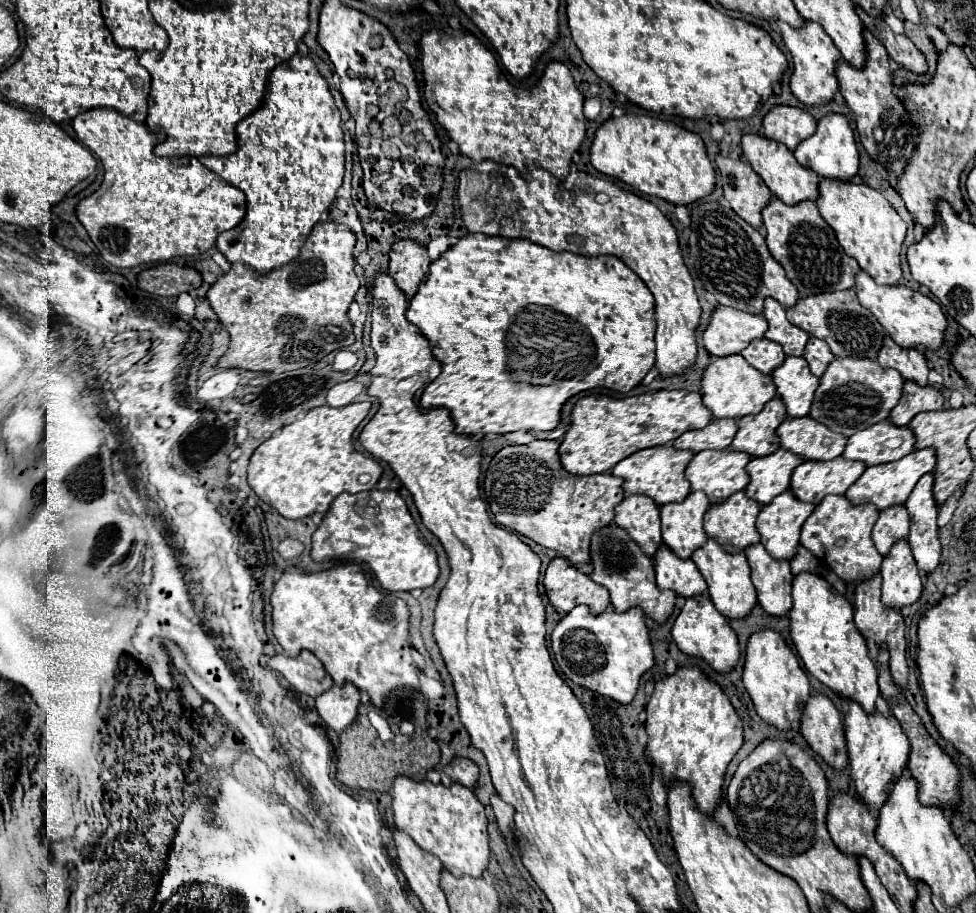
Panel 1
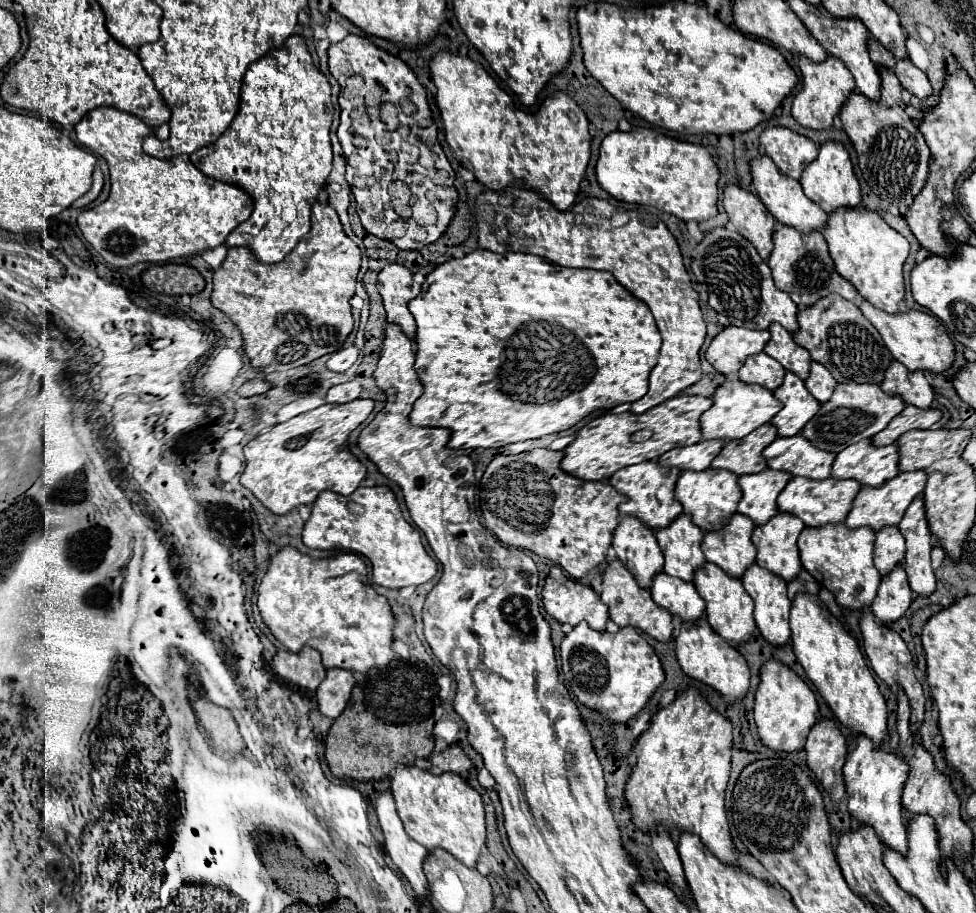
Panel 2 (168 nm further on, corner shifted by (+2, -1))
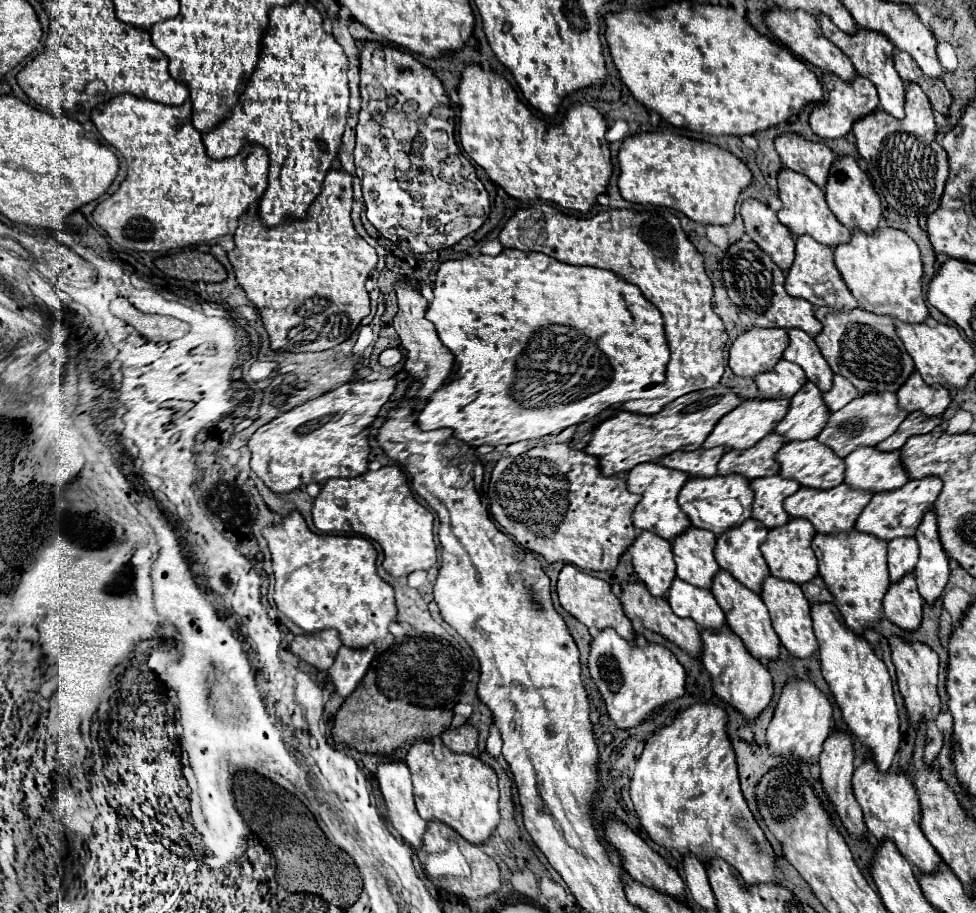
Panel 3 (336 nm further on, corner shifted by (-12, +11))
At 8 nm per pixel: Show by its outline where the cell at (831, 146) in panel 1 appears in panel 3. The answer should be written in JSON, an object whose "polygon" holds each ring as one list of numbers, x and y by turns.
{"polygon":[[838,156,830,168,826,186,826,202,832,208,832,212,836,214,836,218,848,228,860,228,864,232,874,232,880,226,882,220,882,206,880,206,880,196,876,194,868,174,860,168,858,160,852,156]]}

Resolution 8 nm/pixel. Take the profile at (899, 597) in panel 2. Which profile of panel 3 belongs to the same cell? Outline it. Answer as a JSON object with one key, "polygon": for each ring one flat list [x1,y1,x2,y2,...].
{"polygon":[[904,576,896,584,890,584,884,596,886,618,904,630,916,630,922,620,922,596,916,588,916,578]]}

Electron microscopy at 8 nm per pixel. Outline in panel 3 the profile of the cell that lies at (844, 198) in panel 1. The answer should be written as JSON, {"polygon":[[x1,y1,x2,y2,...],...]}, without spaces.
{"polygon":[[886,226,880,232,872,232,872,236,852,232,850,242,834,250,834,262,860,308,912,324,926,320,928,308,922,292,920,248,904,230]]}

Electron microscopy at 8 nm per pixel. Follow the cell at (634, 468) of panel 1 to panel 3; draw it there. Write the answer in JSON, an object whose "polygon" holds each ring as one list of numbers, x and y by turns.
{"polygon":[[658,462,656,464,638,464,636,468,632,468,626,476,626,486,630,492,642,494,642,500,636,504,636,508,632,512,634,526,656,532,658,536,662,536,666,540,672,540,680,532,684,532,690,524,688,524,688,516,684,516,684,512,680,512,678,492,686,480,688,480,688,474,674,470,674,468,666,468]]}

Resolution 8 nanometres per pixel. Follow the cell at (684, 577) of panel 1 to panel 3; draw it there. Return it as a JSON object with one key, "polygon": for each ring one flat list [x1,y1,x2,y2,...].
{"polygon":[[674,578,672,588,668,590,668,602,674,614,692,618,700,628,720,628,724,624,724,612,706,588,696,588]]}

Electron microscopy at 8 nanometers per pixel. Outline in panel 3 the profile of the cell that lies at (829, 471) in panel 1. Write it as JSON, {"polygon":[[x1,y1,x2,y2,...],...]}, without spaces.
{"polygon":[[838,484,832,488,832,492,816,492,816,488,800,488,796,494,788,496,784,500,784,508,792,518,806,518,814,524,816,532,848,532,854,528,856,518,864,510,864,506,870,502,872,492,868,490,854,490,848,484]]}

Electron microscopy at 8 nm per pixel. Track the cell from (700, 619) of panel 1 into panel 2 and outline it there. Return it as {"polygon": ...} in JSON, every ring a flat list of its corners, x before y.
{"polygon":[[702,618,696,624,682,624,680,634,676,638,676,656,682,670,690,678,714,688,716,692,720,692,720,696,726,702,732,704,732,702,742,702,746,698,750,688,750,670,746,660,736,648,732,648,710,628,706,618]]}

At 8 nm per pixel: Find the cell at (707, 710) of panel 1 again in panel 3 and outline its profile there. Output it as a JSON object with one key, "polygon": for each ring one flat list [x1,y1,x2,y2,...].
{"polygon":[[706,702,688,706,672,720,672,724,654,732,646,740,646,746,638,758,634,776,630,780,630,796,634,802,634,810,640,818,642,828,656,844,668,850,676,848,680,854,686,852,696,854,702,862,720,856,728,864,732,864,740,872,744,882,750,886,760,882,778,882,774,878,774,866,776,866,774,850,768,844,760,826,756,824,740,792,736,754,726,726,728,726,726,710]]}

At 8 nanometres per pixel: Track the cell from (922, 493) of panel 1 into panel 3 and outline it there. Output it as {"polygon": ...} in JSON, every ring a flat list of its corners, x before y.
{"polygon":[[932,510,924,514,924,520,916,530,916,540,920,544,920,560,914,568,914,576,918,582,920,596,928,604,932,604,946,588,948,574,950,574,948,556,940,544,936,514]]}

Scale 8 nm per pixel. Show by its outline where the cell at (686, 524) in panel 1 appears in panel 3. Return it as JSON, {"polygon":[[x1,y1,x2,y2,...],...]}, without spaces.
{"polygon":[[690,528,684,536,672,540,676,574,694,586,710,588,712,578,718,572,714,544,716,536,704,532,704,528]]}

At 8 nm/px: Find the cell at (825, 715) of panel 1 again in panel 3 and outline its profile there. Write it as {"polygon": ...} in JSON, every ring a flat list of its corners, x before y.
{"polygon":[[832,732,828,740,824,742,824,750,820,754,820,780,824,784,824,790,834,804,838,816,842,818,848,834,860,838,864,834,864,818,862,808,858,806,854,792,852,792,852,772,854,772,854,744,852,738,846,732]]}

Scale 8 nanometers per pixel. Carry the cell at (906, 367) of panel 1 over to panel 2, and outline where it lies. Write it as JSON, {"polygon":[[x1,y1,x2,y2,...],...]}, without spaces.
{"polygon":[[892,362,886,370,886,380,882,382,882,390,890,396,900,396,904,404,912,404,916,408,928,410,934,402,934,390,928,384,922,372,906,372,902,364]]}

